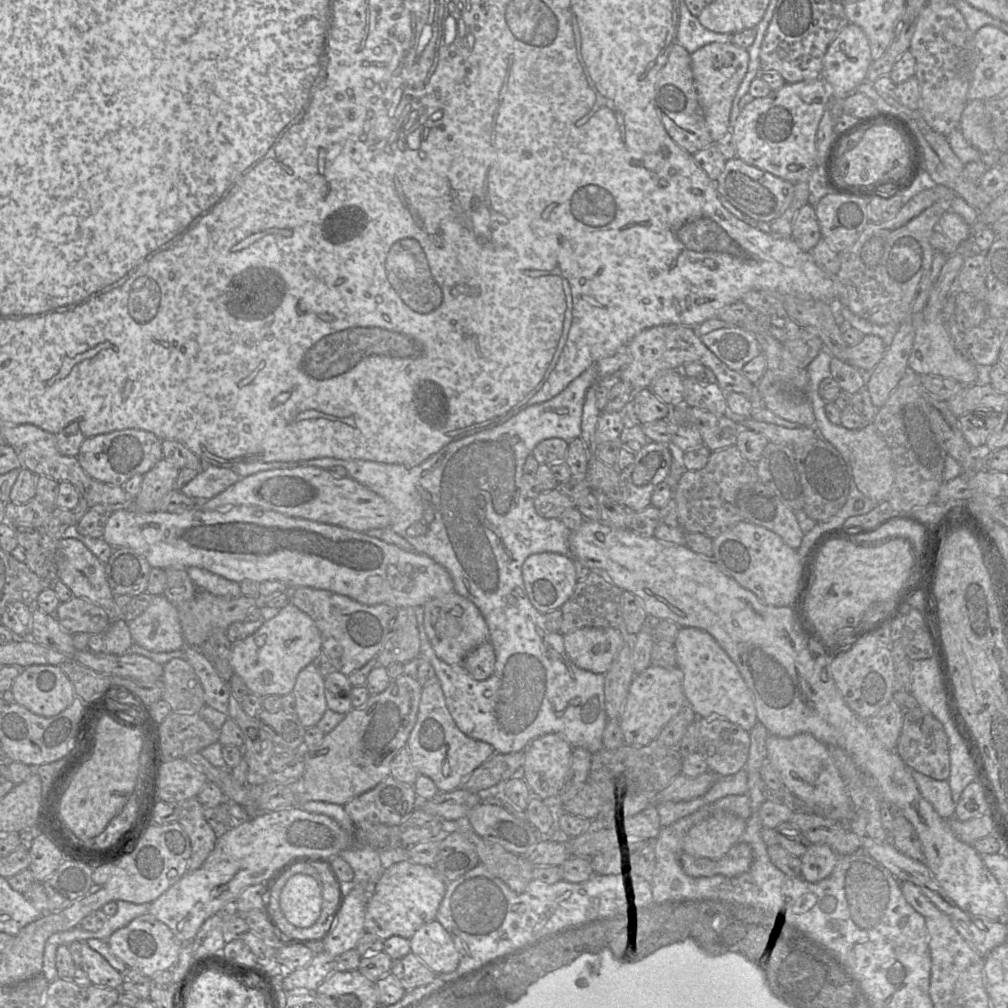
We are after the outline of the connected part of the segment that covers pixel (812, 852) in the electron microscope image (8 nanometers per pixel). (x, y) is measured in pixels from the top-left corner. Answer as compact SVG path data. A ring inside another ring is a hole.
M811 844L800 857L800 876L811 883L819 882L831 874L838 857L839 855L828 845Z

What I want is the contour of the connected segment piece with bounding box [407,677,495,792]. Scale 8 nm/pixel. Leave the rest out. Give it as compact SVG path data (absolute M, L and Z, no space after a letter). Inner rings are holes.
M433 677L422 689L417 720L407 747L419 774L430 777L440 792L459 788L468 775L495 753L489 743L473 739L458 728L447 708L437 677Z

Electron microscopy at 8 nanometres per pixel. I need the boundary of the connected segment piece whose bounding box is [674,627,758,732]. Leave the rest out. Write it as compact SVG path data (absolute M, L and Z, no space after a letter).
M681 627L674 646L677 667L684 675L684 694L697 717L727 719L747 732L751 731L758 722L753 694L737 665L716 639L703 629Z

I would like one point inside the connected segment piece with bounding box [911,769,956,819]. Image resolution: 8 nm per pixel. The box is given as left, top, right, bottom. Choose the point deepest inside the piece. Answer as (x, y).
(937, 792)

